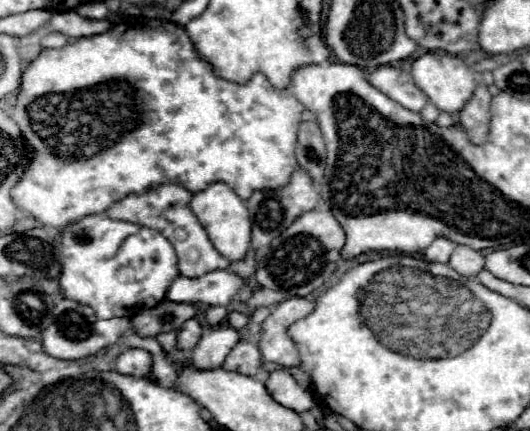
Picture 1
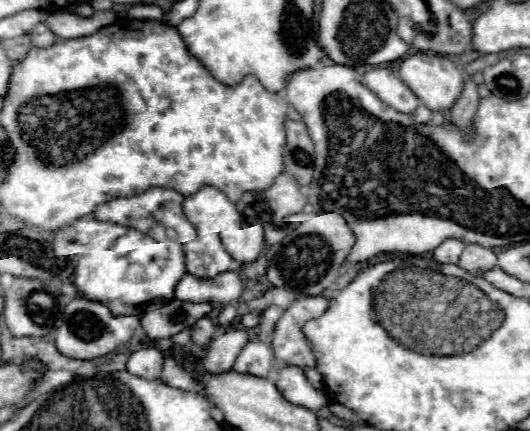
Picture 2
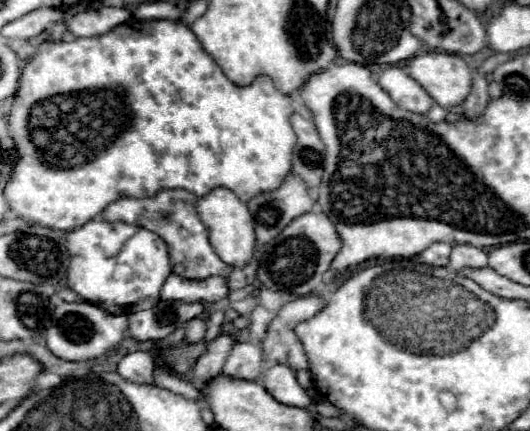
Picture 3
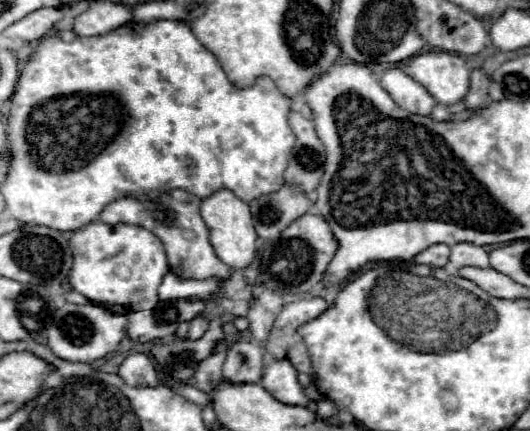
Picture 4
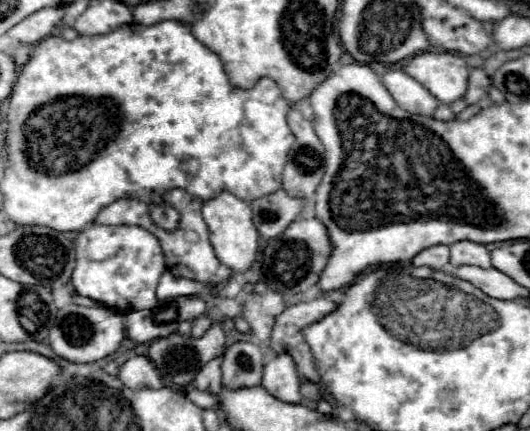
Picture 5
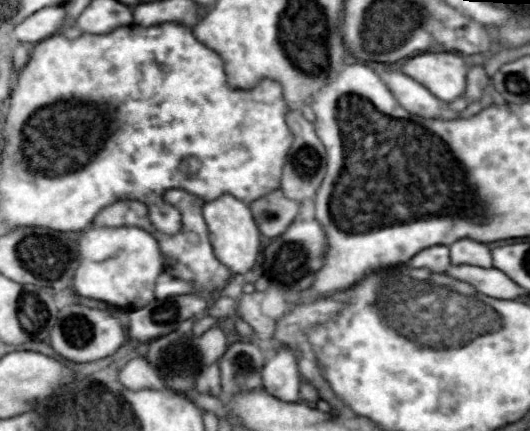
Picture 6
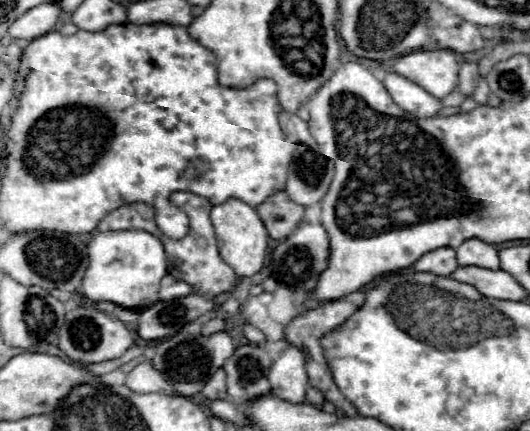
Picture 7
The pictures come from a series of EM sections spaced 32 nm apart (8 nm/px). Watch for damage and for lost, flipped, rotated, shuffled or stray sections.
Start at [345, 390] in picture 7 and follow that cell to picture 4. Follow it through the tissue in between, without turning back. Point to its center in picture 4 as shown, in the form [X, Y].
[432, 399]

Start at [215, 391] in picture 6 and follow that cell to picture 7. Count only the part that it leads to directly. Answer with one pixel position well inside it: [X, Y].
[216, 388]

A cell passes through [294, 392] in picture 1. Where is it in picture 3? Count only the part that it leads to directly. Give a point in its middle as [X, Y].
[280, 381]

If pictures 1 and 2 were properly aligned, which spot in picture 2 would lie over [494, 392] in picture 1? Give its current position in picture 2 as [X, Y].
[505, 391]

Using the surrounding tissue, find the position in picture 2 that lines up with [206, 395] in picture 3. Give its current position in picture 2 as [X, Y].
[217, 394]

